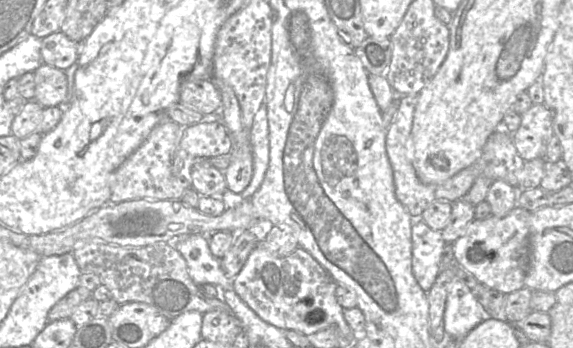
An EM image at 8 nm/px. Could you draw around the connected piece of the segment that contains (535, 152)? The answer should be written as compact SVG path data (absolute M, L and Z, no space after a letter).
M532 104L521 115L521 123L512 134L518 154L525 161L544 158L547 144L553 136L553 116L544 104Z

